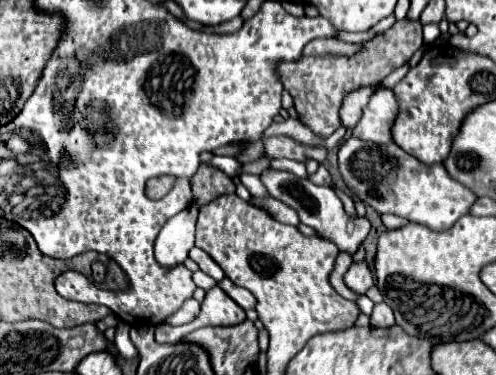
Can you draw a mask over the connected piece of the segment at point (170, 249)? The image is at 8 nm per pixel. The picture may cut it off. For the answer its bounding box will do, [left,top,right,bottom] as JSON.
[155,204,197,268]

